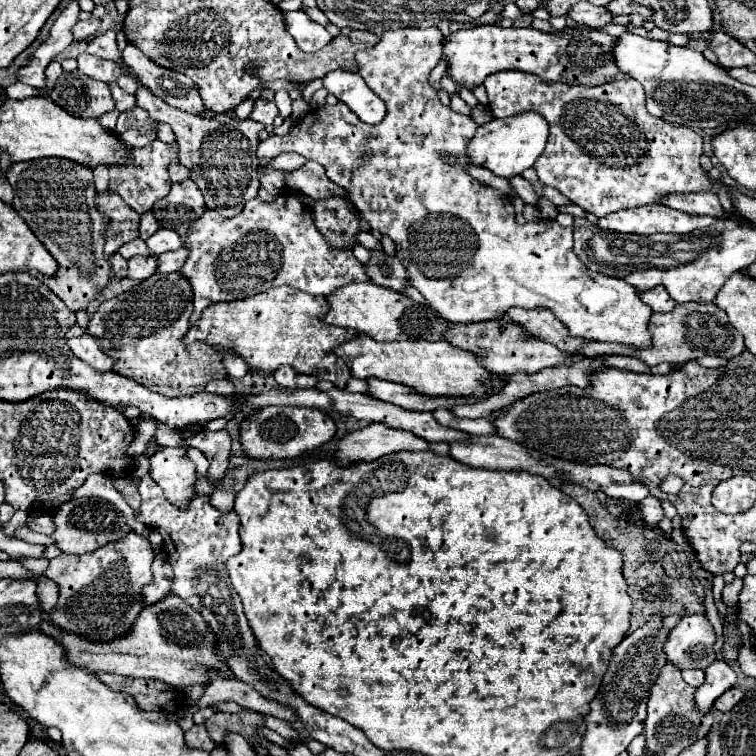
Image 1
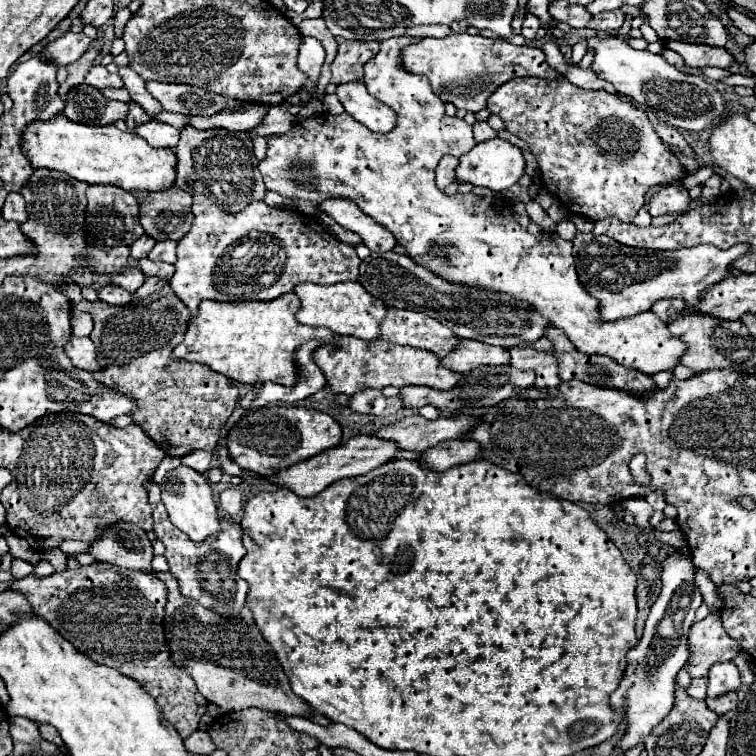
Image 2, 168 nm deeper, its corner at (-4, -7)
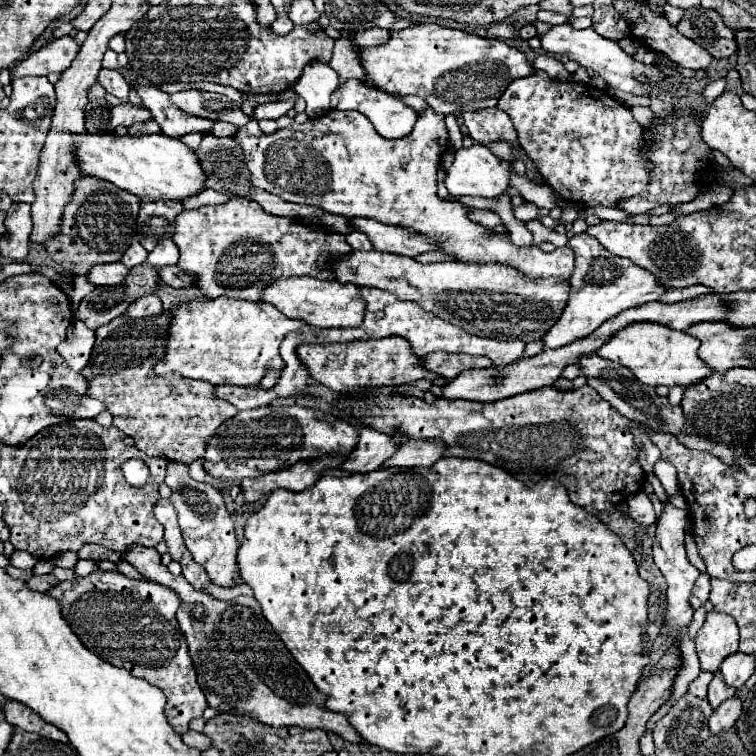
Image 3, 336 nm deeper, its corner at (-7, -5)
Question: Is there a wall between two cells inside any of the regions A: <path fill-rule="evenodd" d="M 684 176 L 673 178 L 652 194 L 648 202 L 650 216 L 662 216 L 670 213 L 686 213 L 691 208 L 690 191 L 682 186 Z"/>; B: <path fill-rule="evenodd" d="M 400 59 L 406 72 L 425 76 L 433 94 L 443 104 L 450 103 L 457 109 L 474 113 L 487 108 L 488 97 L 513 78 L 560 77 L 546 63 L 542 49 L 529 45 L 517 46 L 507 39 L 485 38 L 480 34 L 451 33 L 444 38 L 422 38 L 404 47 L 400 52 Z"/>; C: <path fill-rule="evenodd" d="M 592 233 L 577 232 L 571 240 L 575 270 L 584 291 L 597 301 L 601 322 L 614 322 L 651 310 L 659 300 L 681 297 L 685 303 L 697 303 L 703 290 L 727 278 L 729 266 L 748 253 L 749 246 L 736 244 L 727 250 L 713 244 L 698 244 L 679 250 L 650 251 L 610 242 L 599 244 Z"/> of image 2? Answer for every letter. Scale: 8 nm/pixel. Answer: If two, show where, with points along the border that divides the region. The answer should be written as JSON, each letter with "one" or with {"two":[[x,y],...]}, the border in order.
{"A":"one","B":"one","C":"one"}

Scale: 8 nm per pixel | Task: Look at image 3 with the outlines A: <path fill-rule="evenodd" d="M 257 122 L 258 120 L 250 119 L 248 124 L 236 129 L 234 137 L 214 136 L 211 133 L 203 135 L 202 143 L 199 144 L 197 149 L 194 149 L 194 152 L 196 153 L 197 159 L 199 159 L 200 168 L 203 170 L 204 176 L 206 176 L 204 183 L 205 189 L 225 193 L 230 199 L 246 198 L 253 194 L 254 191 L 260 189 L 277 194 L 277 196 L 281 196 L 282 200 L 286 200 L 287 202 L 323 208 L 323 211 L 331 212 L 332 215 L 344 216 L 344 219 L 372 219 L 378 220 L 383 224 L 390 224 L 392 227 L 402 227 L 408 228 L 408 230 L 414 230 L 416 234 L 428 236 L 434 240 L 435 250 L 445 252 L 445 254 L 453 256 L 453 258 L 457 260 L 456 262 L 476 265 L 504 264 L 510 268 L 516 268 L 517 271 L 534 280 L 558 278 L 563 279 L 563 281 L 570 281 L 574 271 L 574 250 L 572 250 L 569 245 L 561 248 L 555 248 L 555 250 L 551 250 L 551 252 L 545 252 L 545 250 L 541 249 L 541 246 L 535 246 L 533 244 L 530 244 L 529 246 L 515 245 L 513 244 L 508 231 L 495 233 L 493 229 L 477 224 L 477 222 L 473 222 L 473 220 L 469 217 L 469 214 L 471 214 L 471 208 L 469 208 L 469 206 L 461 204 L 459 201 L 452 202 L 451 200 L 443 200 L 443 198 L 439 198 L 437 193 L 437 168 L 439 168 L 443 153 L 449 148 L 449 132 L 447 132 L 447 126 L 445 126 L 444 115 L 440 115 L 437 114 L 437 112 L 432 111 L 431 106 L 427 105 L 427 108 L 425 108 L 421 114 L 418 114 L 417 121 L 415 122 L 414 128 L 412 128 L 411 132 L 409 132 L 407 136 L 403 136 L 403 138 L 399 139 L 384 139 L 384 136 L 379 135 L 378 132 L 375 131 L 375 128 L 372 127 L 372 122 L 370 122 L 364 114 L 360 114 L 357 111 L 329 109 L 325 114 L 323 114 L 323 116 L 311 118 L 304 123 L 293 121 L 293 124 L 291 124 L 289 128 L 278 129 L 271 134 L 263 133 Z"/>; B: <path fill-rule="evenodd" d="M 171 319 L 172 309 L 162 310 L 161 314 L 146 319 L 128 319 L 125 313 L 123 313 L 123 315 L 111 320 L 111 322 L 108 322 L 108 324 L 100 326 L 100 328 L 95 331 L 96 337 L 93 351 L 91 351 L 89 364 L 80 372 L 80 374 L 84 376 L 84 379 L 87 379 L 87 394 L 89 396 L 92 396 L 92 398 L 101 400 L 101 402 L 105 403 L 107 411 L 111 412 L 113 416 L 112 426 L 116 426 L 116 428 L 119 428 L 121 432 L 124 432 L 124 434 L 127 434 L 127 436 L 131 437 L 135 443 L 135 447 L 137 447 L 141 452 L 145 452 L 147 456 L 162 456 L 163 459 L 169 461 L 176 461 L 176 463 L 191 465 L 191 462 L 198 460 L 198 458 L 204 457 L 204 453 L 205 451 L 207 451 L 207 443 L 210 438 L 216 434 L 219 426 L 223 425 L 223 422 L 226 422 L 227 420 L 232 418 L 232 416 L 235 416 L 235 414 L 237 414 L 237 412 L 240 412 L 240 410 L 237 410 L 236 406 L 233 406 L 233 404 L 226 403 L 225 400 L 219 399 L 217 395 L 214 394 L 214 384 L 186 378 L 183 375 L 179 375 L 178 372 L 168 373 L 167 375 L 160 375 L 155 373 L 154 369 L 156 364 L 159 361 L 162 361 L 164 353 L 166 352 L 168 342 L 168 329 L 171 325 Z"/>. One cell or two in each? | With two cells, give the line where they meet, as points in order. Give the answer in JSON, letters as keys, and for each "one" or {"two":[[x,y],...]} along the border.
{"A":{"two":[[234,137],[234,141],[242,149],[243,159],[251,174],[250,182],[257,189]]},"B":"one"}

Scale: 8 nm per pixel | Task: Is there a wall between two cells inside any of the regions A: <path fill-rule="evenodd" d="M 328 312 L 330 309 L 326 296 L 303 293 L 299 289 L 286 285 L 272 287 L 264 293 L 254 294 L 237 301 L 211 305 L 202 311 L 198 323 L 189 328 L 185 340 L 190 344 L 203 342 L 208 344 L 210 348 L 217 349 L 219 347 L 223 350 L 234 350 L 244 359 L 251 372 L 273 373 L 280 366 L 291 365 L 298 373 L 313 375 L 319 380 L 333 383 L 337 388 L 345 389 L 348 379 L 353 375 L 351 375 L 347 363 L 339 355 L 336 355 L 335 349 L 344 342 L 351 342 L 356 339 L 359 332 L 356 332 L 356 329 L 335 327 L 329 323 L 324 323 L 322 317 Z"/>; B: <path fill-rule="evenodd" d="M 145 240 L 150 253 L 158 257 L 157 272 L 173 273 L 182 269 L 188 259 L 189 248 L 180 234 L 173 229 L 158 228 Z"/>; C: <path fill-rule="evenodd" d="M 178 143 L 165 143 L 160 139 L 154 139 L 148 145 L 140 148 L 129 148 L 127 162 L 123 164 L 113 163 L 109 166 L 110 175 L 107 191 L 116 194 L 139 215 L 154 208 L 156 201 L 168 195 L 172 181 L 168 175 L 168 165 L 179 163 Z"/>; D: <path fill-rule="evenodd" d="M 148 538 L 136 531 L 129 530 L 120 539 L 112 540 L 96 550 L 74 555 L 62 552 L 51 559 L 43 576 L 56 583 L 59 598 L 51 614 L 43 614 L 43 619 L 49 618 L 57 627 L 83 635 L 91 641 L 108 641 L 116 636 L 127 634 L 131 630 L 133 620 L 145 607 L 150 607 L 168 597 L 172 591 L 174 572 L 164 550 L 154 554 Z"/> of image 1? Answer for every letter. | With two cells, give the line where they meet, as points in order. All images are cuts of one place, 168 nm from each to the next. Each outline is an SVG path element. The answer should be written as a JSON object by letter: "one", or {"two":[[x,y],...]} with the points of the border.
{"A":"one","B":{"two":[[184,244],[173,250],[161,252],[157,256]]},"C":"one","D":{"two":[[155,554],[150,563],[151,580],[141,588],[140,592],[140,599],[144,607]]}}

